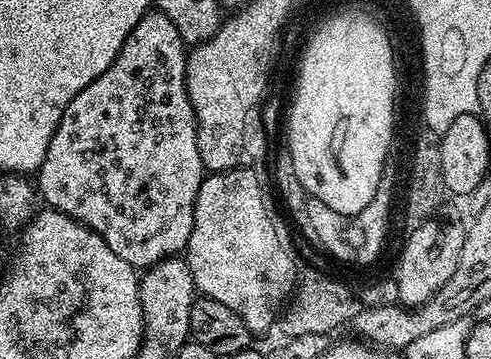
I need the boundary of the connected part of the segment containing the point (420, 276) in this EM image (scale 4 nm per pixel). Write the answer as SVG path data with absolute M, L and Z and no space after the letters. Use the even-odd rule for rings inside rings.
M431 217L424 223L413 228L410 240L402 247L402 256L398 259L398 272L393 272L392 277L398 283L398 303L411 309L421 307L429 301L440 288L456 273L456 265L460 265L460 249L464 249L466 240L466 227L458 223L441 223L438 217Z

